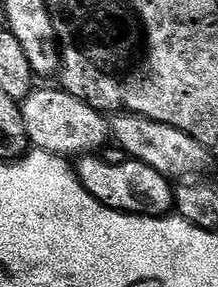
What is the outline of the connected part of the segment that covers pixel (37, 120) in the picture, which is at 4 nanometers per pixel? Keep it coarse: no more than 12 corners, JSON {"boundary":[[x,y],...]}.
{"boundary":[[60,87],[20,102],[33,149],[87,155],[110,140],[106,114]]}

